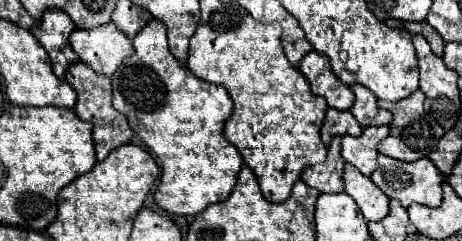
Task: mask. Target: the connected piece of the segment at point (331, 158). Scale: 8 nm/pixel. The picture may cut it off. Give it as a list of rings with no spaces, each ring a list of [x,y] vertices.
[[[336,136],[328,146],[328,158],[322,164],[308,166],[302,174],[302,180],[320,192],[344,192],[342,172],[344,158],[340,154],[340,138]]]

